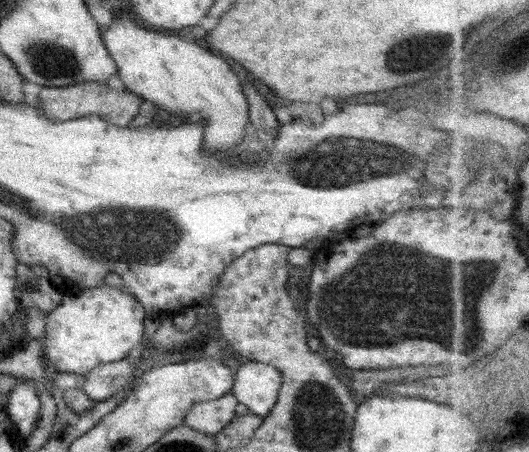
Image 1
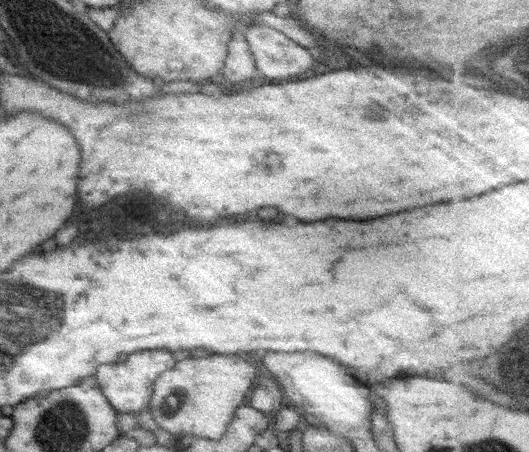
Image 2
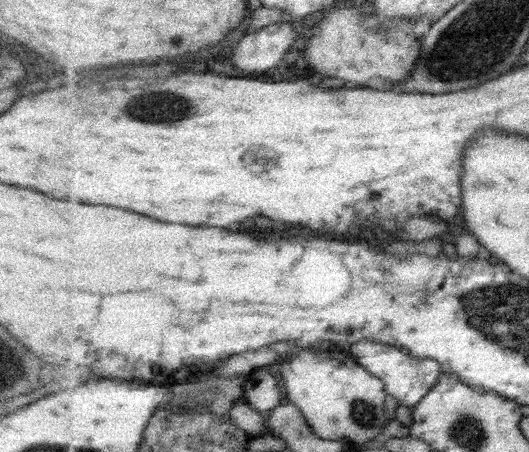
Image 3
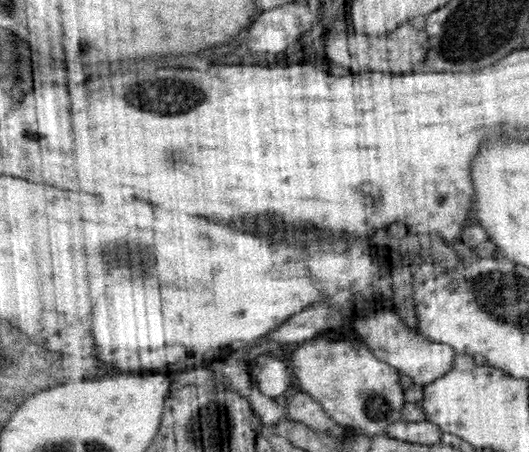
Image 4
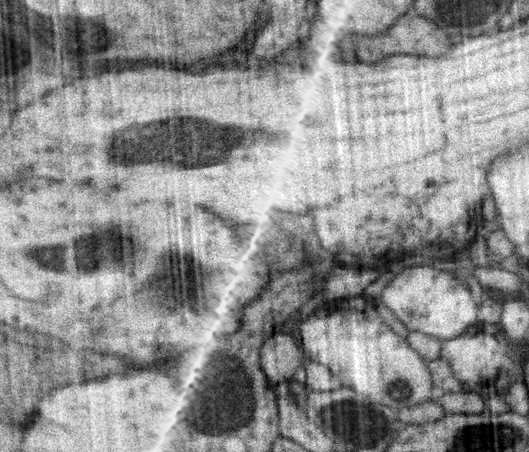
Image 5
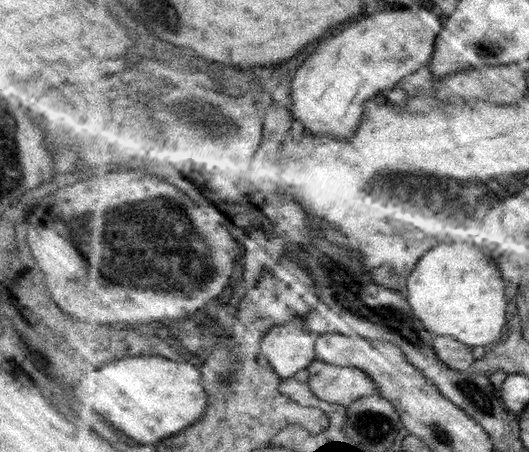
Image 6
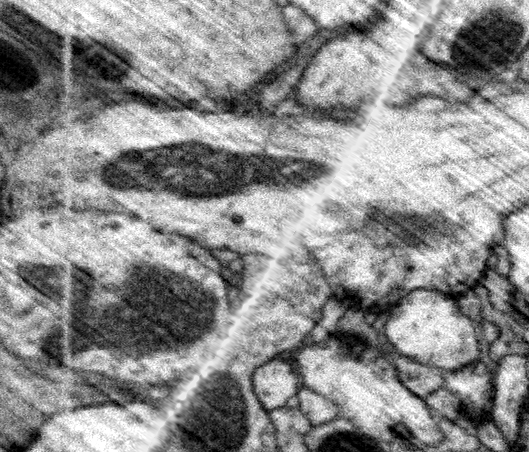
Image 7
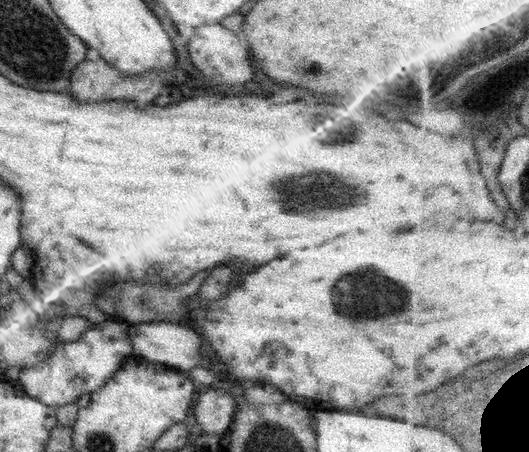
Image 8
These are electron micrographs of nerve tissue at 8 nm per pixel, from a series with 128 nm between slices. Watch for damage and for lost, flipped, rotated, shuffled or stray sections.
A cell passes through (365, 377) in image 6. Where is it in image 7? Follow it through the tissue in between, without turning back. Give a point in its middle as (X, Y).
(320, 411)

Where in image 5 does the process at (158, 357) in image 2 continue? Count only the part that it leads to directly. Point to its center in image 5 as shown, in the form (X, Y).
(428, 300)

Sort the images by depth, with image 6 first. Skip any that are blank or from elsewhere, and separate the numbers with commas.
6, 1, 7, 5, 8, 4, 3, 2

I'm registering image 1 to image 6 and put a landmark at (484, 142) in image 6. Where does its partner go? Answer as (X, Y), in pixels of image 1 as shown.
(65, 169)

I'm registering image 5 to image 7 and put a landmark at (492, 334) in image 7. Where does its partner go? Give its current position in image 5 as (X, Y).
(494, 293)

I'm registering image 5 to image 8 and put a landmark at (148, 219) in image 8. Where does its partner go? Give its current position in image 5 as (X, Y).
(354, 167)

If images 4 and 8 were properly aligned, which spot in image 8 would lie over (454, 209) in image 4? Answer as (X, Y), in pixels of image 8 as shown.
(50, 230)

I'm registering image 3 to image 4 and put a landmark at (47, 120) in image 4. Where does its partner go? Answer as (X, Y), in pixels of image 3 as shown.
(45, 129)

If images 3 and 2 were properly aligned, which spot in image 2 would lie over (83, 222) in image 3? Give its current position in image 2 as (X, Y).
(445, 222)

